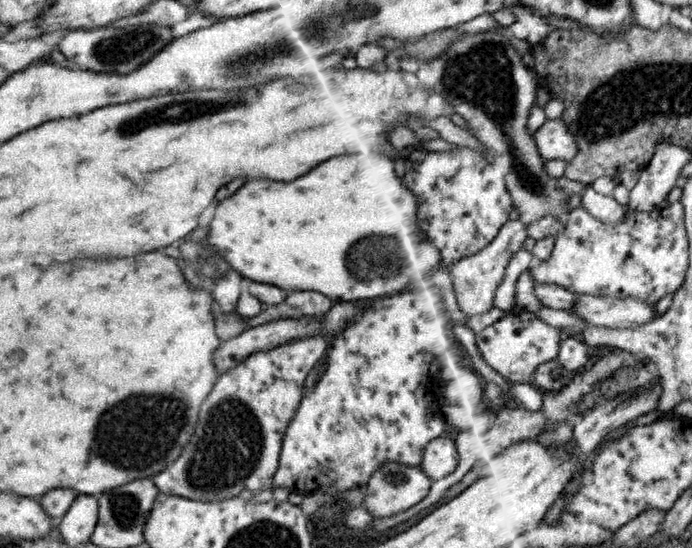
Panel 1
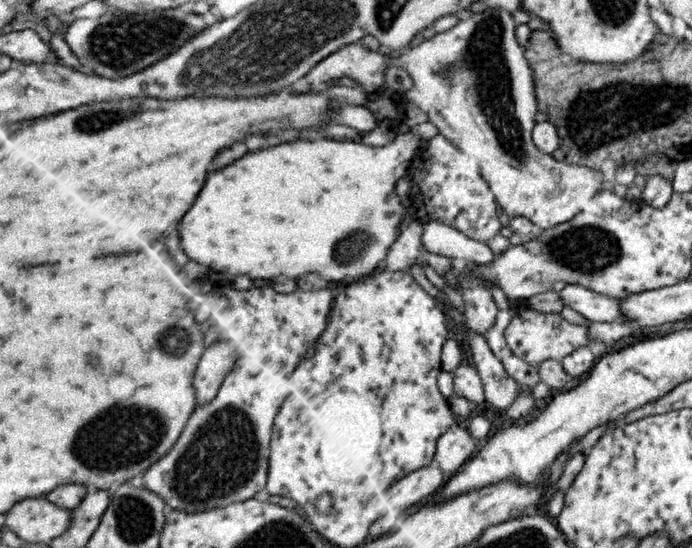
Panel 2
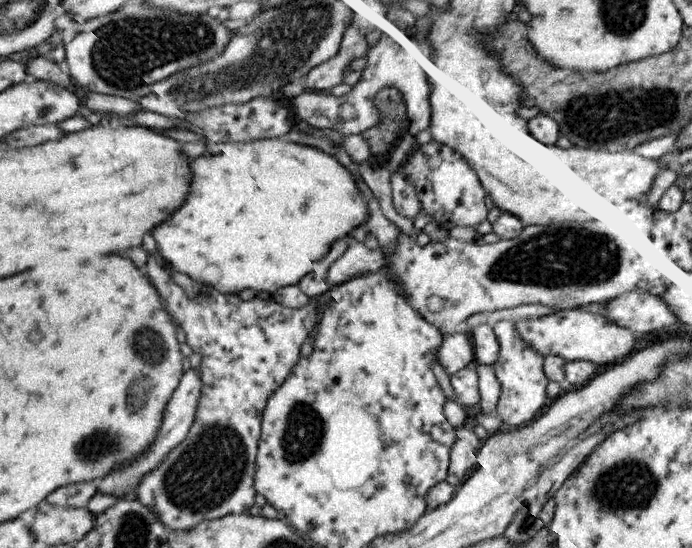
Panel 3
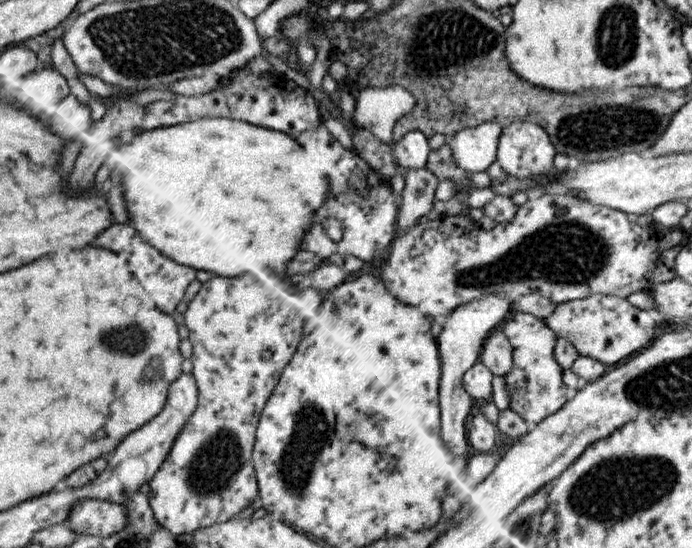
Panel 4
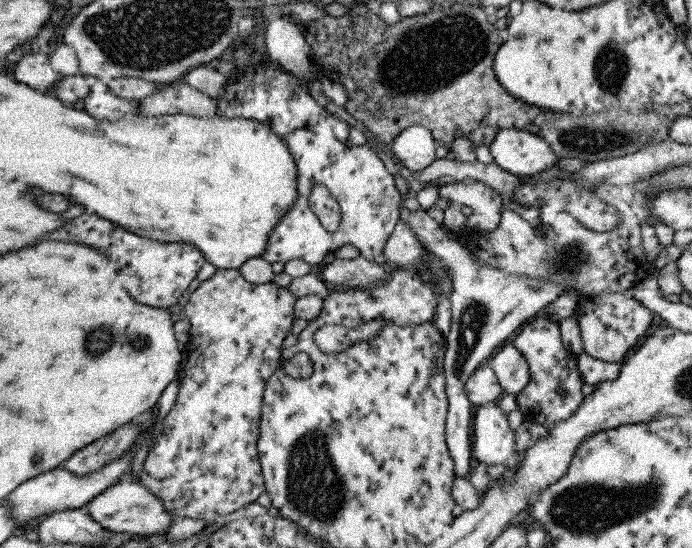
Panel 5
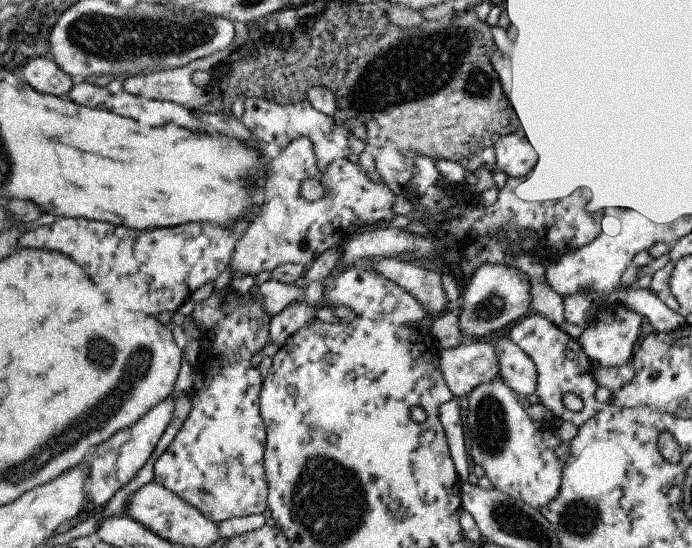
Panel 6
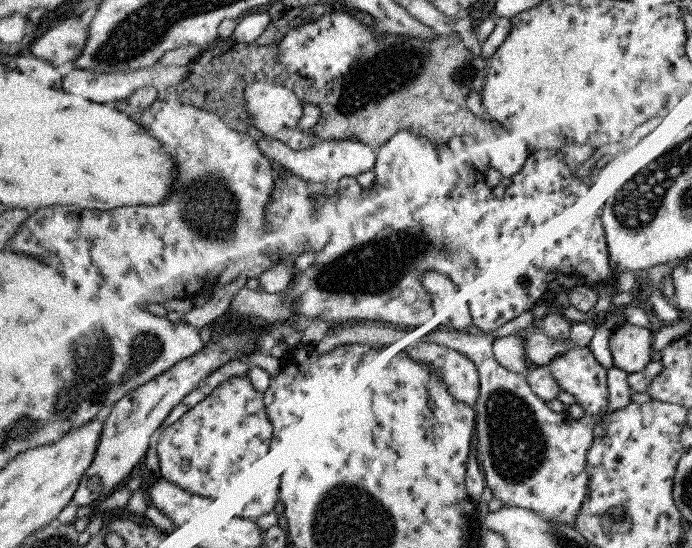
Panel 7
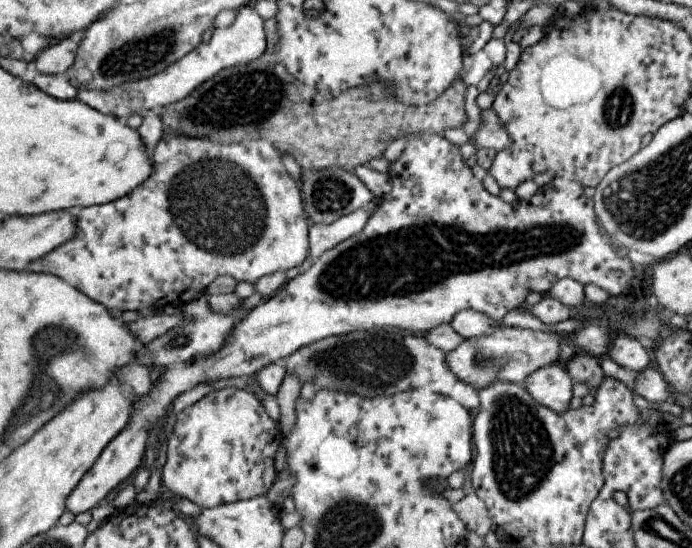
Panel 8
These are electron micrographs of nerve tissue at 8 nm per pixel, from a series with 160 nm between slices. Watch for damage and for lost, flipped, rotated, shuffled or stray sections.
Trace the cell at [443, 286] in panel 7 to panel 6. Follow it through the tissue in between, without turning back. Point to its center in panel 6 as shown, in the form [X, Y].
[425, 286]

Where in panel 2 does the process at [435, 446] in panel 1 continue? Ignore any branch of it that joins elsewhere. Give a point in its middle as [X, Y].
[452, 450]

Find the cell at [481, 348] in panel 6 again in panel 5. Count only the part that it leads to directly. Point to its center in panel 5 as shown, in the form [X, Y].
[481, 388]

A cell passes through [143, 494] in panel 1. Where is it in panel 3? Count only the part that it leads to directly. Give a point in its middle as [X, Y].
[127, 539]

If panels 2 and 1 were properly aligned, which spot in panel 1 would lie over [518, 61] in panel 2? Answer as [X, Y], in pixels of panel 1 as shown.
[519, 60]

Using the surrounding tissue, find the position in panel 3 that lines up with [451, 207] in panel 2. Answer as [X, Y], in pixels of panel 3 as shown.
[443, 215]

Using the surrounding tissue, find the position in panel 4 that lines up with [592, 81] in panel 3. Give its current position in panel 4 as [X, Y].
[585, 91]

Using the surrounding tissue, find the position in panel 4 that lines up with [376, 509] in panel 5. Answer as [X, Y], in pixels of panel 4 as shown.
[377, 514]

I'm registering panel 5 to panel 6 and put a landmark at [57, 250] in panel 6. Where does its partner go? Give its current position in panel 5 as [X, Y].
[56, 246]

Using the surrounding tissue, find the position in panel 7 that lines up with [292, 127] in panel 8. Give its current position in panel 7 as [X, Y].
[283, 123]

